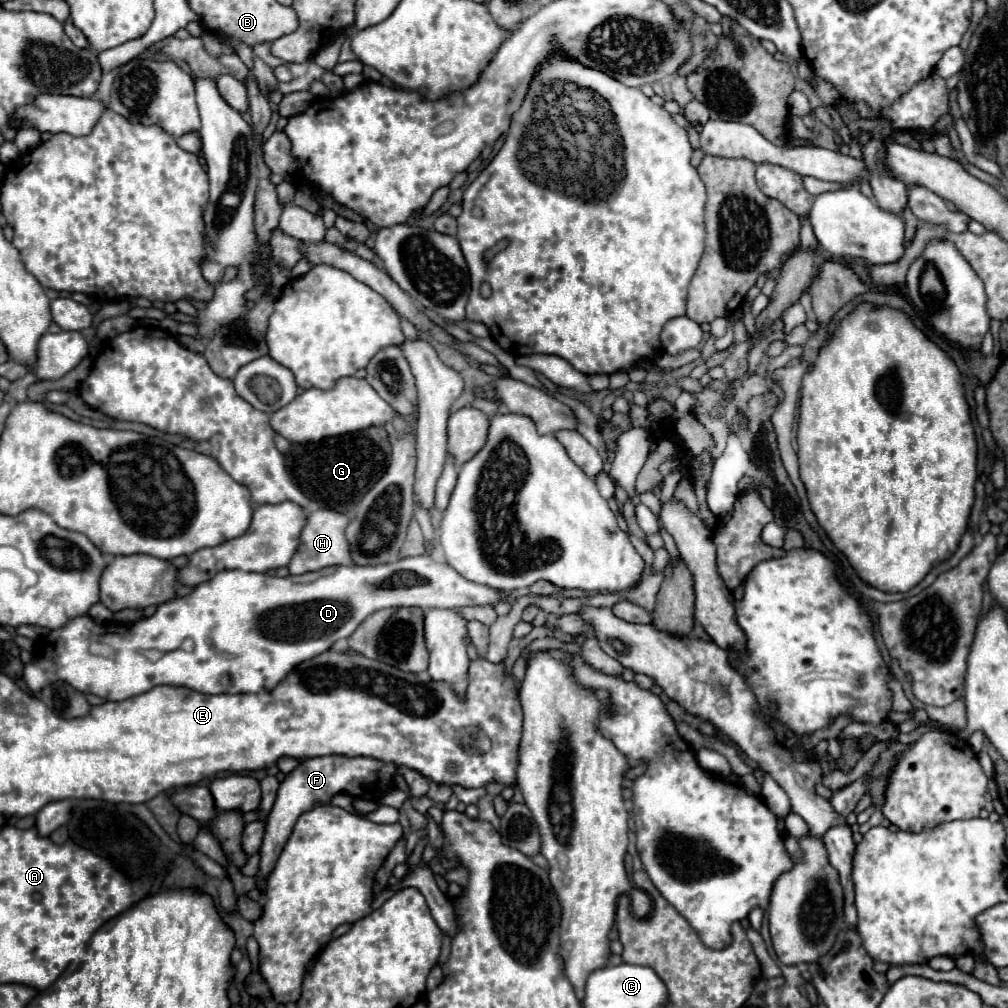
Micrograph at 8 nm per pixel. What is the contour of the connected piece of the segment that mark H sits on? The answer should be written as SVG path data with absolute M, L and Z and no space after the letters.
M318 509L308 513L306 525L300 533L300 545L288 565L290 575L302 575L308 571L318 571L322 567L330 567L330 565L350 565L350 549L348 549L348 541L344 537L344 529L350 523L350 519L342 513L330 511L330 509Z

